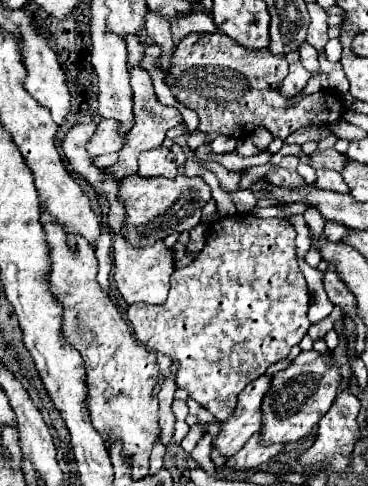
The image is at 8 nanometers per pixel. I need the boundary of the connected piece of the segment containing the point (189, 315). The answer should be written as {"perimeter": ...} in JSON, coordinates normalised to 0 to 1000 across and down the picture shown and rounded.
{"perimeter":[[[639,440],[639,444],[611,444],[611,449],[590,449],[573,457],[568,465],[568,481],[563,481],[563,494],[557,494],[557,506],[552,514],[541,519],[541,527],[503,551],[492,556],[476,556],[465,564],[465,597],[459,597],[459,609],[454,609],[454,621],[443,630],[399,630],[389,626],[383,634],[372,634],[367,626],[345,634],[345,658],[356,663],[361,671],[361,683],[372,691],[378,704],[389,704],[394,712],[405,712],[416,724],[438,724],[438,728],[454,728],[476,741],[486,741],[486,770],[481,770],[481,794],[486,798],[503,798],[514,807],[514,815],[541,827],[552,840],[563,840],[595,868],[611,868],[628,848],[639,844],[639,831],[644,831],[644,815],[649,807],[677,790],[688,786],[693,778],[704,778],[709,770],[720,770],[720,761],[780,737],[785,720],[818,704],[818,695],[834,687],[845,663],[834,654],[834,634],[840,634],[840,597],[834,597],[834,580],[807,547],[807,527],[802,527],[802,473],[796,465],[780,457],[780,453],[758,453],[758,449],[698,449],[688,440]]]}

